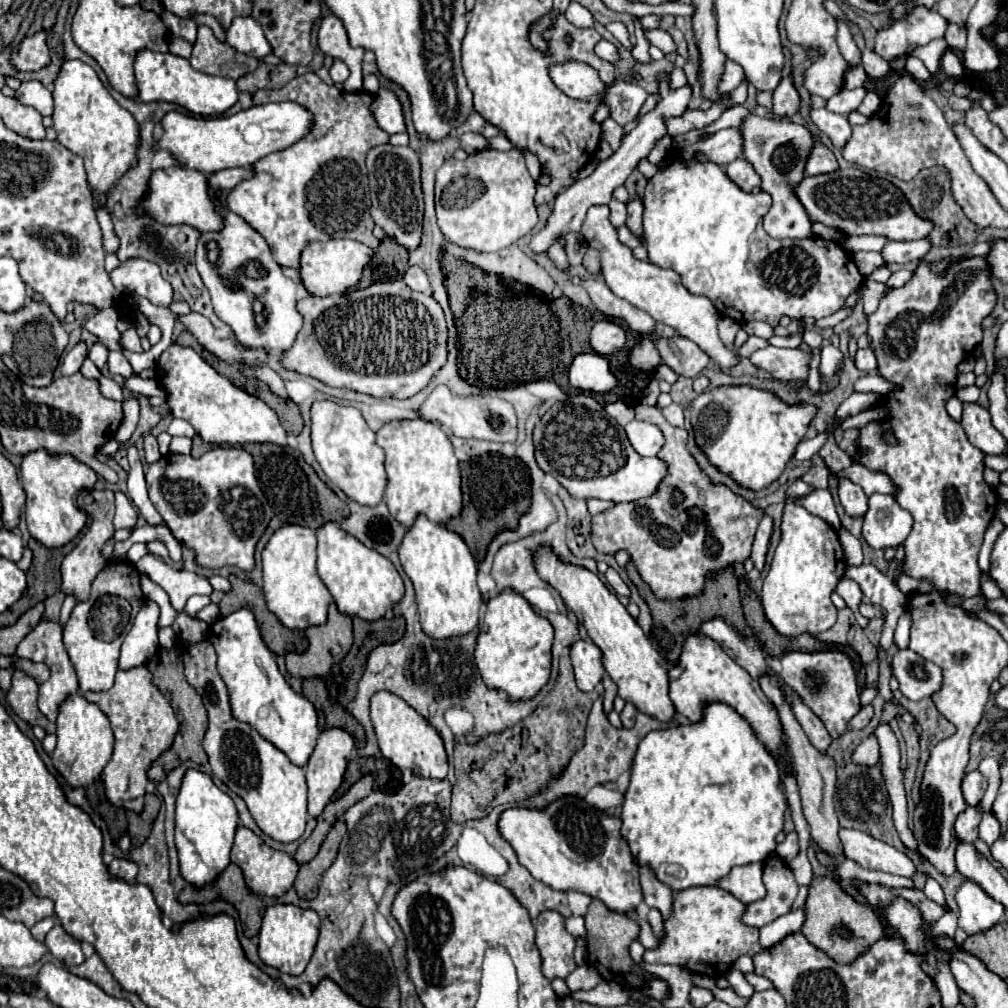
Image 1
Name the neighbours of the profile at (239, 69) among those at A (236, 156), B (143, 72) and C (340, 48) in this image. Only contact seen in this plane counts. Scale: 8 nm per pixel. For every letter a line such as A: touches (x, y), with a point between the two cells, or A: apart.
A: apart
B: touches (207, 73)
C: apart

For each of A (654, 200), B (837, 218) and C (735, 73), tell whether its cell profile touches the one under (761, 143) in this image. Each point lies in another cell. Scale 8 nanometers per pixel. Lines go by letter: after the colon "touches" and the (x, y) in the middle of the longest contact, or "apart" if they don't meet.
A: touches (770, 197)
B: touches (800, 202)
C: apart

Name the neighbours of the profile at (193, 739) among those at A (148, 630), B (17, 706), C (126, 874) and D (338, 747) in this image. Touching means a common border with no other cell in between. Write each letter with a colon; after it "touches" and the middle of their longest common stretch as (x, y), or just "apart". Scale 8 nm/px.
A: touches (152, 656)
B: apart
C: apart
D: apart

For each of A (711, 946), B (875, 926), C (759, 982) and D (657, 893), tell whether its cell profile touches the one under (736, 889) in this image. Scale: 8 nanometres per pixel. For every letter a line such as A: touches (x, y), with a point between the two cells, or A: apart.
A: touches (732, 894)
B: apart
C: apart
D: apart

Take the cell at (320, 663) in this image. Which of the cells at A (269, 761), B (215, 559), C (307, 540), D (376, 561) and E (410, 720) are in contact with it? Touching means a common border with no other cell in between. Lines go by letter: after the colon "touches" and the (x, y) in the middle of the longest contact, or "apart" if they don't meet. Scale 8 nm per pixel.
A: apart
B: apart
C: touches (320, 624)
D: touches (341, 612)
E: apart

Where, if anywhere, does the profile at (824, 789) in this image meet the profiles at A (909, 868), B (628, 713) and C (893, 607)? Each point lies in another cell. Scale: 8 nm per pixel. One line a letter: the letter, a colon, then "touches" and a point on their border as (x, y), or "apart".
A: touches (840, 843)
B: apart
C: apart

